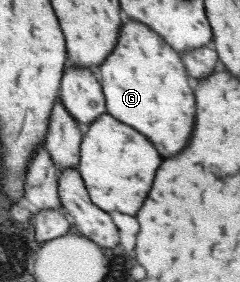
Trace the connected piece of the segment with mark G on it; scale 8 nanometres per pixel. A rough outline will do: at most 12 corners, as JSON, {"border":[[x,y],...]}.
{"border":[[131,20],[98,66],[106,113],[181,152],[195,122],[181,56]]}

